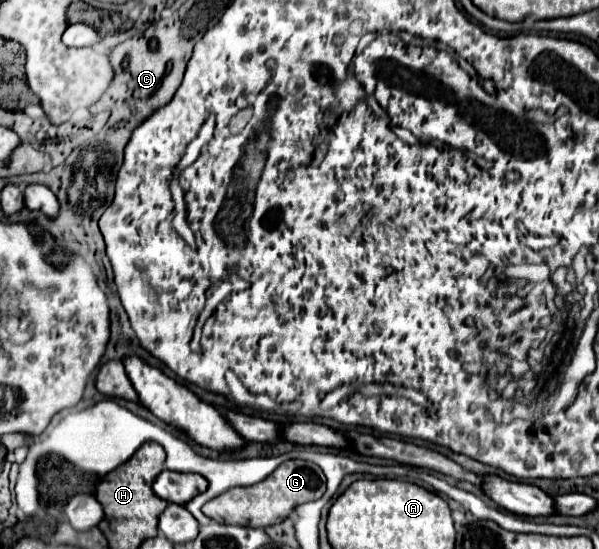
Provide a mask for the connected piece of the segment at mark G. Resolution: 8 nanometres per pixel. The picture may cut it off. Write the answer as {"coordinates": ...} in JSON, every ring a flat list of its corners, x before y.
{"coordinates":[[285,461,279,469,275,469,265,481,251,487,229,489,223,495,211,499,203,505,203,513,219,523,229,525,247,525,247,527,269,527,285,521,297,505,307,501,315,501,325,493,325,475,323,471,309,461]]}

